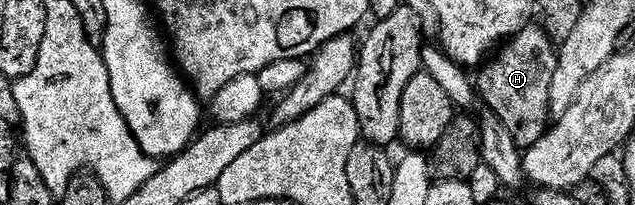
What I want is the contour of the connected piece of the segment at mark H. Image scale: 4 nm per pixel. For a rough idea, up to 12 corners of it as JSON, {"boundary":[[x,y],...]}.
{"boundary":[[524,25],[478,71],[521,148],[547,135],[556,47]]}

